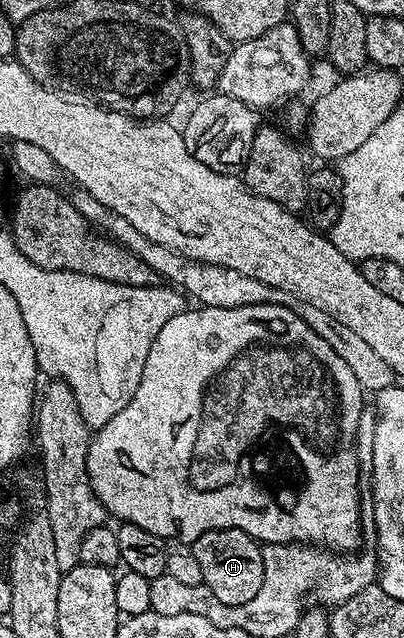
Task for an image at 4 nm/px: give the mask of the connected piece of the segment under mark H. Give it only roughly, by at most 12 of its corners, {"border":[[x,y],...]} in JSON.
{"border":[[237,528],[190,543],[221,603],[260,591],[263,546]]}

